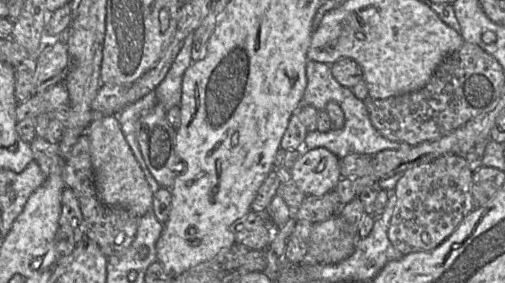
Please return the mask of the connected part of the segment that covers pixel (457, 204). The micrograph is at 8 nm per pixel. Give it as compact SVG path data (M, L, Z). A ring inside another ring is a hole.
M445 154L406 170L397 182L396 207L388 237L404 255L430 251L444 242L475 208L472 197L474 172L462 156Z

